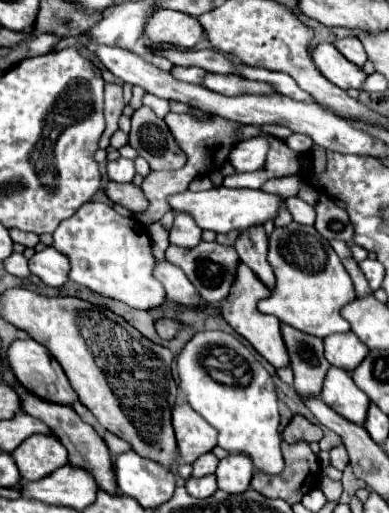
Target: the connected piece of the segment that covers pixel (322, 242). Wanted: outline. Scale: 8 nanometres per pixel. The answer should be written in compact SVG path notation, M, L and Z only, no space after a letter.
M291 221L287 227L275 227L269 235L269 263L275 271L275 287L271 289L271 295L267 299L261 299L257 303L261 313L275 315L279 321L289 323L291 327L297 327L299 331L307 331L309 335L319 335L321 339L333 333L347 333L349 323L339 315L339 309L355 299L353 283L349 279L349 273L345 271L341 259L329 245L325 237L319 235L319 231L311 225L299 225Z

